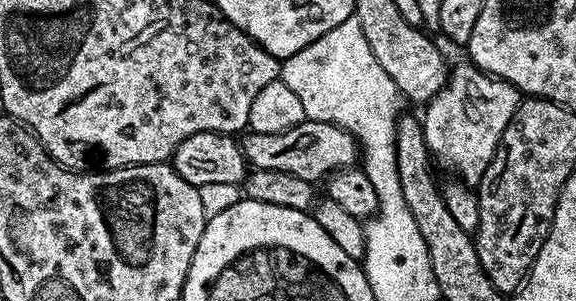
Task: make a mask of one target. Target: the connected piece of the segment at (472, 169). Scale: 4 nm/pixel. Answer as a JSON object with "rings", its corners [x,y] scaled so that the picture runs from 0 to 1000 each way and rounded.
{"rings":[[[806,213],[788,229],[785,219],[773,286],[736,352],[731,419],[753,538],[774,548],[788,591],[826,621],[866,488],[880,409],[905,352],[908,312],[885,269],[854,256],[830,216]]]}

